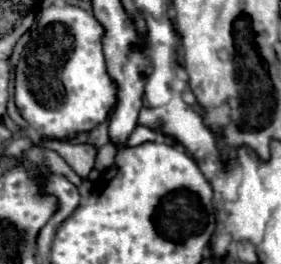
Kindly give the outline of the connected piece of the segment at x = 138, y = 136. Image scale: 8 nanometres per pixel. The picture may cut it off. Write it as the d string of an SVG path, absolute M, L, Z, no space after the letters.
M137 126L129 138L129 146L137 146L141 142L147 142L147 140L155 140L157 138L157 130L149 128L149 126Z

